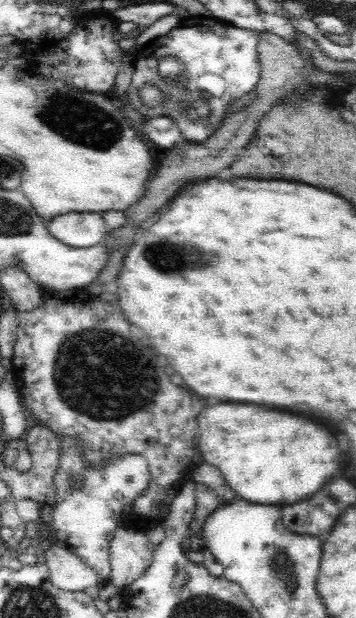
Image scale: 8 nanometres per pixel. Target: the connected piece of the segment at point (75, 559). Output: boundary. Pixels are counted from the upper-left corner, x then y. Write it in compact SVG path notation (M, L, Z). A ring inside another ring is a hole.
M50 547L45 552L46 566L52 584L68 592L80 592L96 588L100 577L88 563L64 547Z

